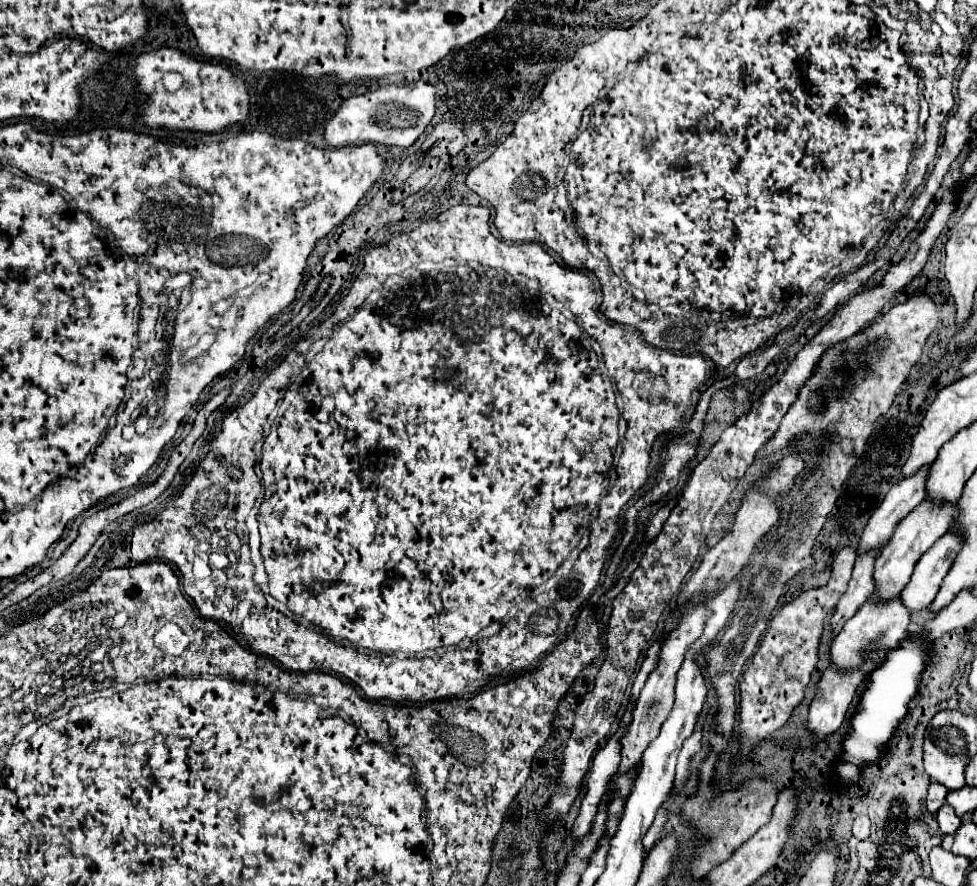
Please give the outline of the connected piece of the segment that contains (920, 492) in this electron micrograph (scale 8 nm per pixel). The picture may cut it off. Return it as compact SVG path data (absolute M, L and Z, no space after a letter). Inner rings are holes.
M928 467L916 471L916 475L908 475L908 479L902 477L888 491L882 505L872 513L862 533L858 551L868 551L888 543L900 519L908 515L920 503L920 499L924 499L924 475L928 475Z

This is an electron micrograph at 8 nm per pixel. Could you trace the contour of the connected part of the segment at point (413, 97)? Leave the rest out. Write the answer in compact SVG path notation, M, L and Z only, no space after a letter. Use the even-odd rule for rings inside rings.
M416 81L408 85L386 85L376 91L346 99L340 105L338 113L326 123L324 137L332 147L362 143L410 147L420 139L420 135L426 131L432 117L436 115L436 103L438 93L430 83Z

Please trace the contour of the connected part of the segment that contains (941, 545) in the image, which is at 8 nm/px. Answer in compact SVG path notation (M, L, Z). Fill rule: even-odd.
M948 531L916 563L910 583L900 593L902 603L910 611L930 607L932 599L936 599L936 591L940 591L940 583L948 567L952 567L952 559L956 557L956 551L960 551L958 537L960 535L952 535L952 531Z

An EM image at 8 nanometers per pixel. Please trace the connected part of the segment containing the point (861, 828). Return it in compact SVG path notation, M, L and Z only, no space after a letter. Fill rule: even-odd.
M866 815L858 817L858 819L854 821L854 829L852 829L852 833L854 833L854 837L856 837L858 841L868 839L868 837L870 837L870 819L868 819Z

